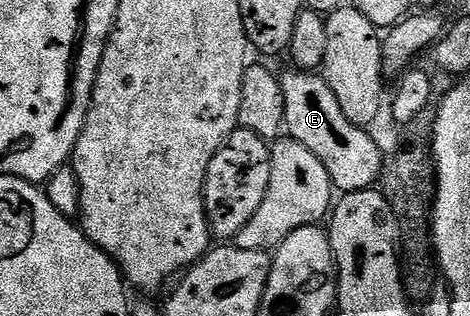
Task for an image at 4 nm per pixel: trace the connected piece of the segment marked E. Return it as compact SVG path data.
M291 69L291 74L281 75L284 92L284 130L289 137L296 139L324 168L328 168L330 184L335 191L351 194L357 190L369 190L379 181L383 173L384 157L382 150L374 143L369 129L354 126L340 108L340 100L328 88L321 73Z

